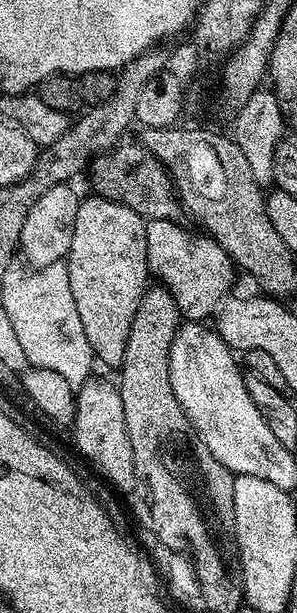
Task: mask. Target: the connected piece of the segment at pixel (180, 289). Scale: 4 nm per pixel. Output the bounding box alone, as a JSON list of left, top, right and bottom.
[146,219,235,322]

